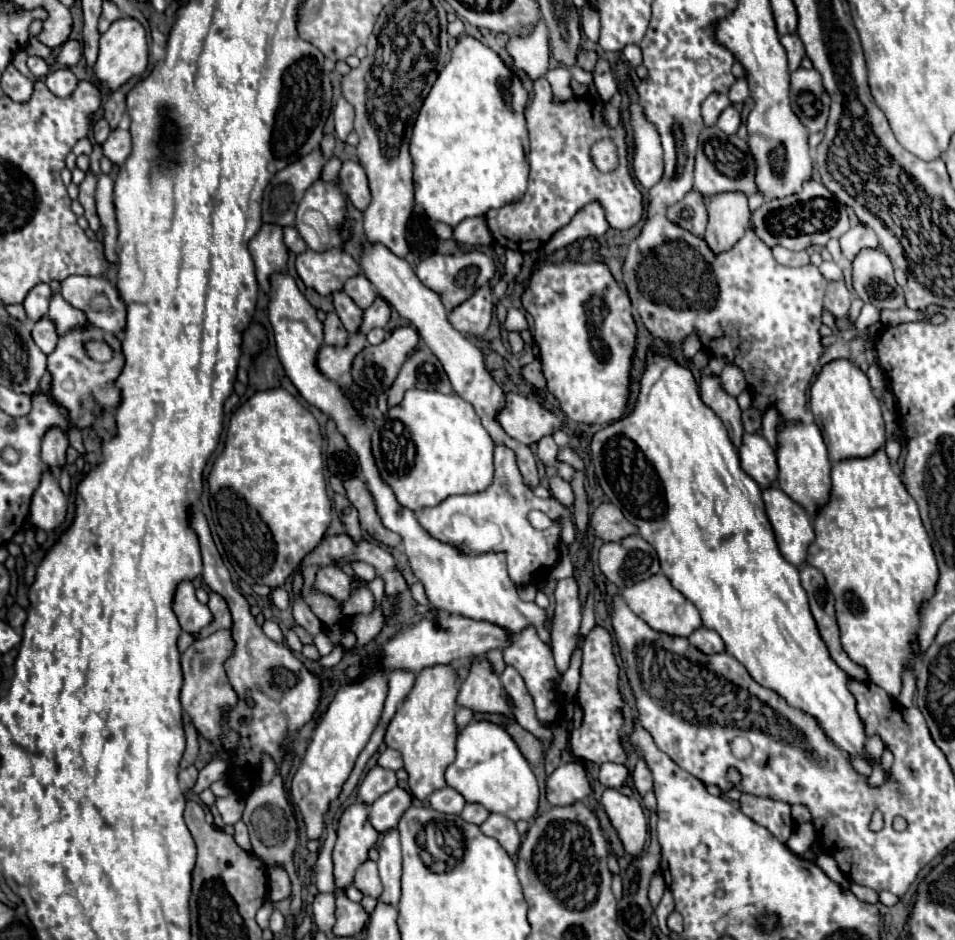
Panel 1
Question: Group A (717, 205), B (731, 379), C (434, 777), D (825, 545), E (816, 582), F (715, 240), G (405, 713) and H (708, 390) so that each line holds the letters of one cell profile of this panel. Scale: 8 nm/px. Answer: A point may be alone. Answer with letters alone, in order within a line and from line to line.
A F
B
C G
D
E
H

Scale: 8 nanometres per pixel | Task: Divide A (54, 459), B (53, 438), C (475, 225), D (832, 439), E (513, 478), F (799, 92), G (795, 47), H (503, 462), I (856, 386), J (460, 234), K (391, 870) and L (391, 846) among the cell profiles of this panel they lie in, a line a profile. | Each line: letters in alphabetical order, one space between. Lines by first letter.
A B
C J
D I
E H
F
G
K L

